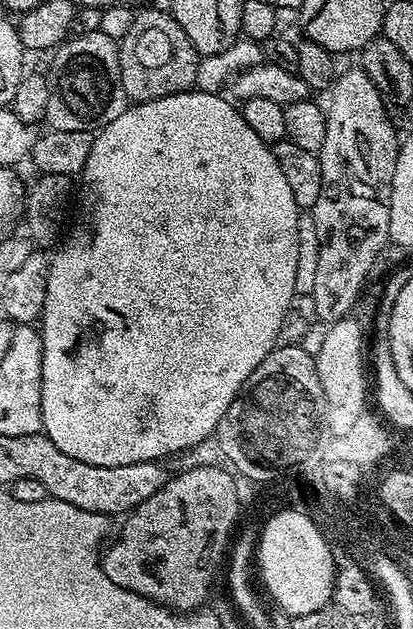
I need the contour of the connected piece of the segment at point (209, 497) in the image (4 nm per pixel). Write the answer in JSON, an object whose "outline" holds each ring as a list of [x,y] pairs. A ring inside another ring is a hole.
{"outline":[[[225,466],[190,467],[179,475],[175,474],[166,482],[164,489],[160,489],[160,493],[152,493],[148,501],[125,516],[123,523],[126,524],[118,540],[110,548],[107,546],[101,556],[103,573],[116,585],[145,599],[153,599],[175,612],[189,613],[201,608],[214,579],[214,566],[221,561],[222,554],[223,559],[227,554],[232,539],[230,530],[238,519],[238,499],[240,492],[235,476],[227,472]]]}

